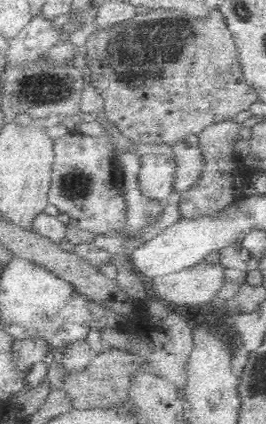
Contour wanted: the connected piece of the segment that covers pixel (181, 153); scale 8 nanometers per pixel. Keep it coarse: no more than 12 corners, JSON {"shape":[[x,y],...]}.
{"shape":[[185,138],[172,146],[174,190],[190,190],[204,170],[202,146]]}

